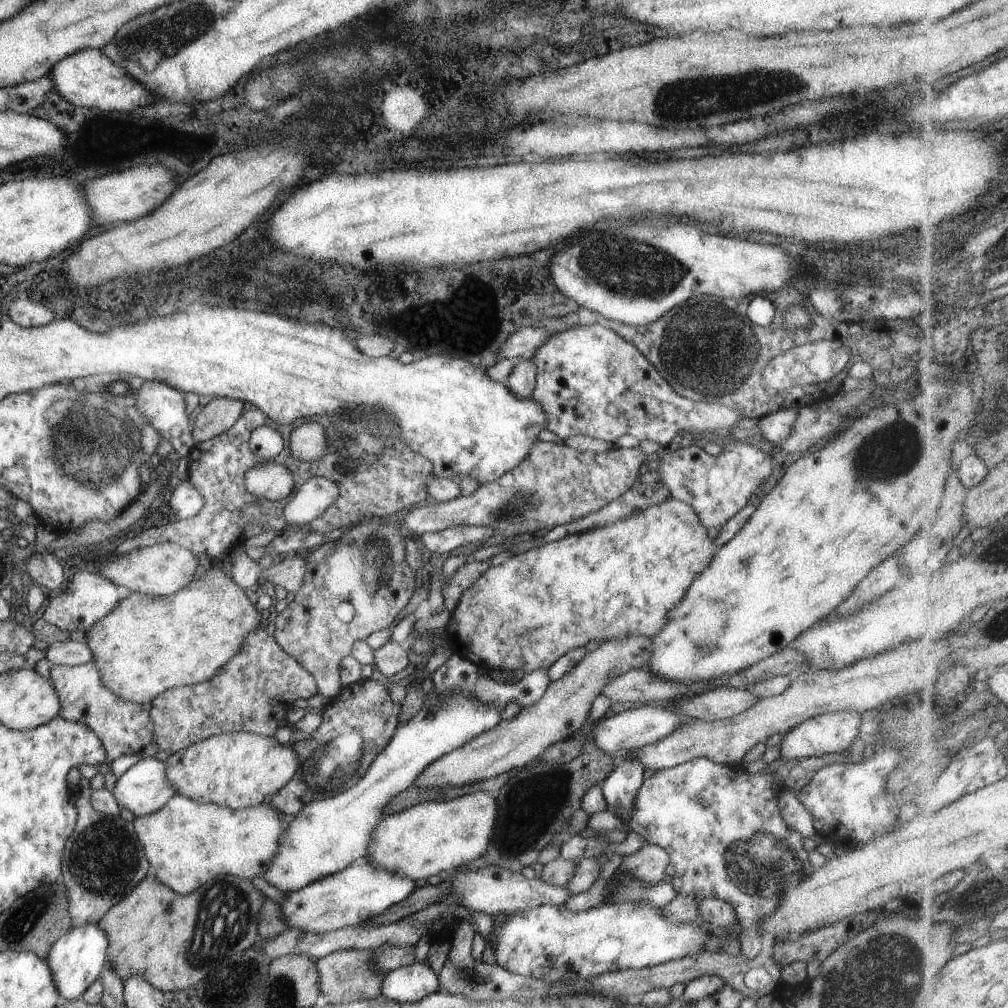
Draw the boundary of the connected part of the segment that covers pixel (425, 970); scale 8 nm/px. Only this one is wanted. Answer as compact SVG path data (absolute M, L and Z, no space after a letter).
M414 961L405 966L393 968L381 981L382 998L393 1002L417 1002L421 997L439 990L436 974L429 965Z

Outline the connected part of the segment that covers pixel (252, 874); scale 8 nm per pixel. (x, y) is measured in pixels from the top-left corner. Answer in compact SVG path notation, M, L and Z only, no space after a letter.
M174 794L157 812L134 817L132 823L143 854L153 868L155 880L169 890L183 895L219 874L248 880L261 876L265 868L269 868L269 860L273 860L273 856L277 854L277 840L287 826L288 819L273 806L269 806L267 801L252 807L231 810L217 804L199 804L183 795Z

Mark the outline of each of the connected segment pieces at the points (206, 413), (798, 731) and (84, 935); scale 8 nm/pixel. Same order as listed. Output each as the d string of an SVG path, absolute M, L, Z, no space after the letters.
M213 397L192 415L191 438L194 444L225 432L237 420L243 403L227 397Z
M845 711L823 713L799 722L787 730L786 736L783 734L783 738L777 746L779 759L793 760L809 756L823 756L823 754L831 754L832 752L843 752L843 750L849 749L856 736L861 736L858 734L861 722L861 714Z
M95 924L74 926L55 940L49 948L45 962L49 965L49 972L53 978L53 986L57 988L59 1001L75 1002L76 998L85 992L86 988L99 976L105 961L107 950L107 936Z

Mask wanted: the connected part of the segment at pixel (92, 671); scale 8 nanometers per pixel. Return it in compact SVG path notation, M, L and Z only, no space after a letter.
M93 662L71 667L53 665L50 668L50 681L61 704L57 717L69 722L80 722L90 728L104 748L105 764L110 764L121 754L140 752L151 741L153 724L149 720L148 711L143 710L140 704L121 700L119 696L109 692L109 688L101 684L101 672Z

